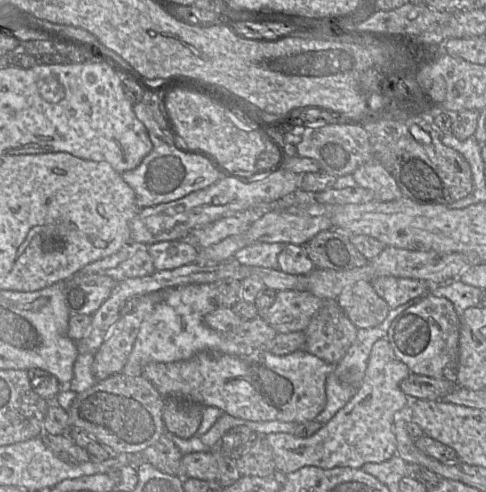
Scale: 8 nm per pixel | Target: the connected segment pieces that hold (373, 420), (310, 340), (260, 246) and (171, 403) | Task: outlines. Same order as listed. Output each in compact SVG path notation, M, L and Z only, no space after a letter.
M386 338L377 340L372 346L358 391L329 422L307 438L287 433L271 433L264 436L272 448L276 472L289 474L305 466L358 469L366 463L382 463L389 460L397 453L397 442L393 432L394 420L411 401L400 389L400 383L411 373L407 365L396 357Z
M324 300L304 330L306 341L302 349L334 366L342 360L355 341L357 331L336 300Z
M258 242L245 246L233 256L234 263L270 269L278 268L278 255L285 248L284 243Z
M178 397L163 398L162 420L168 432L189 439L194 436L202 419L203 406Z

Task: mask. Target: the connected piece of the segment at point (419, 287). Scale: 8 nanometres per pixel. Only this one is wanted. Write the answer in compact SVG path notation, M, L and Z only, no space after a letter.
M393 276L378 277L371 284L391 309L425 295L432 287L426 281Z

